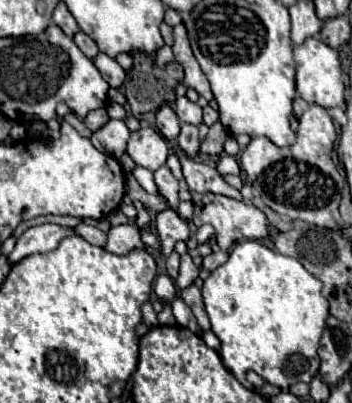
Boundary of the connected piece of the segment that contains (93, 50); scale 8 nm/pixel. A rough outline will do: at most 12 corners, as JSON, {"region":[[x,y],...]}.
{"region":[[77,32],[73,40],[85,52],[95,58],[99,48],[85,32]]}

